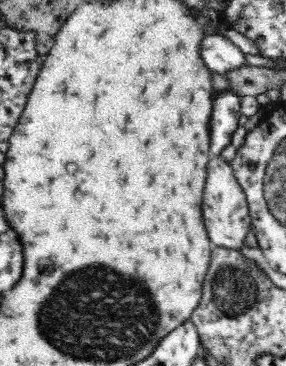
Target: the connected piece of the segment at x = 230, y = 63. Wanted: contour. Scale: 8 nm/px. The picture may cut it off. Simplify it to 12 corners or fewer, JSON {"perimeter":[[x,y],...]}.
{"perimeter":[[220,33],[202,40],[208,69],[226,75],[248,66],[246,54]]}

